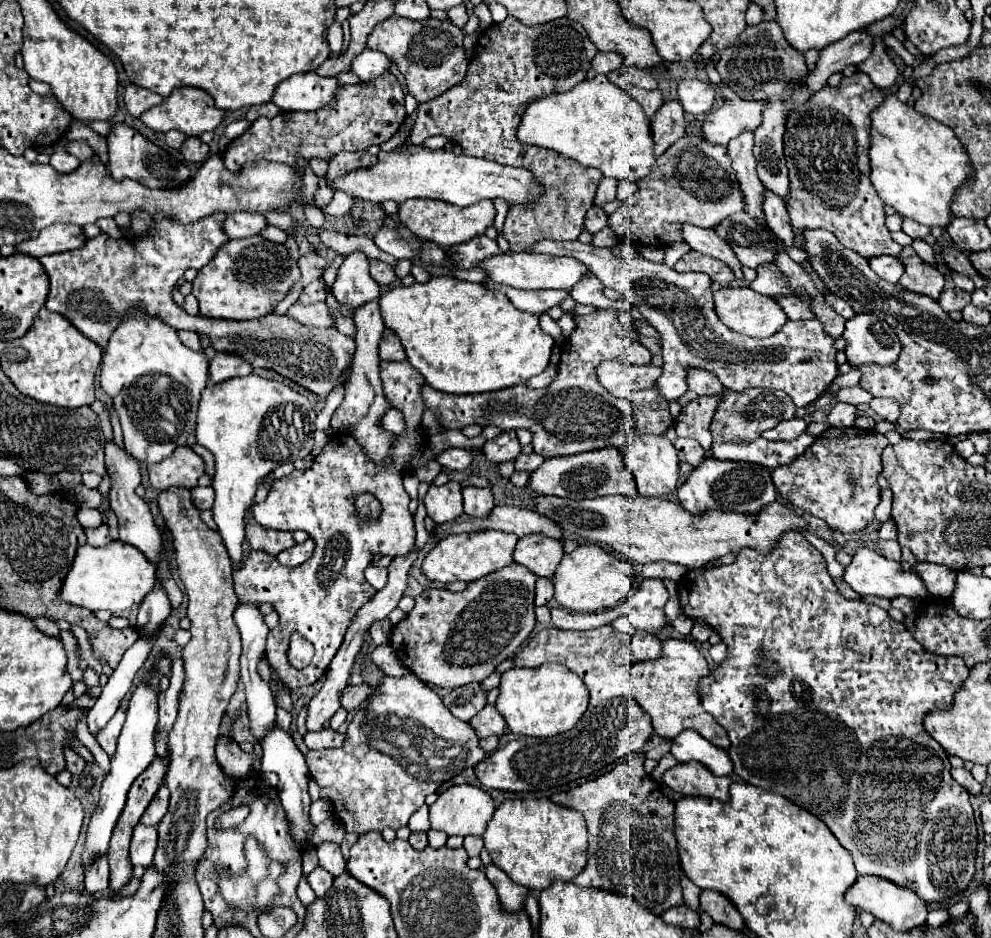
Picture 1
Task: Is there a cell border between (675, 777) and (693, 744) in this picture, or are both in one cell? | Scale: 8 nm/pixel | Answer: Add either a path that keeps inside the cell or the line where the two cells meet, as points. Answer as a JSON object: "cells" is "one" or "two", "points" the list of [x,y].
{"cells":"two","points":[[677,763],[701,762],[701,765],[707,766],[708,770],[716,776],[733,776]]}

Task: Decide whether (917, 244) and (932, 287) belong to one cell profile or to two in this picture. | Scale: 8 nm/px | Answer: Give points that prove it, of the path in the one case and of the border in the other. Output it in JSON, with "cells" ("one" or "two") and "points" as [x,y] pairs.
{"cells":"two","points":[[911,246],[912,248],[914,248],[915,252],[922,258],[923,262],[930,264],[934,268],[939,267]]}

